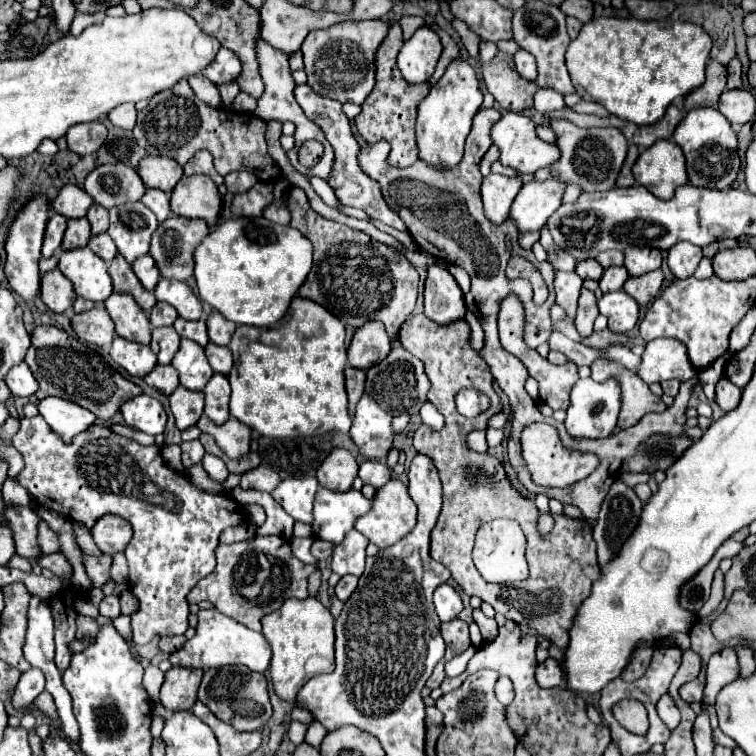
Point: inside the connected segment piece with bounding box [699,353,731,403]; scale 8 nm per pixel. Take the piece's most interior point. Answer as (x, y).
(708, 378)

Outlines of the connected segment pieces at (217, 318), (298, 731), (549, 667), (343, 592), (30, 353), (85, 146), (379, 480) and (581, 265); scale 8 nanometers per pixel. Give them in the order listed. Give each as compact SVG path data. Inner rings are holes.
M211 313L207 319L207 331L209 331L209 339L213 343L227 345L235 331L235 323L223 319L223 315L219 315L219 313Z
M291 721L291 727L289 727L289 737L291 737L291 741L293 741L295 745L303 743L303 737L305 737L305 733L307 733L307 727L309 727L309 725L305 725L305 723Z
M553 657L545 659L543 663L537 665L537 683L541 687L559 687L563 683L563 669L561 663Z
M345 575L345 577L341 577L341 581L339 581L337 587L335 587L335 595L337 595L337 599L345 603L345 601L351 597L351 593L355 591L355 587L357 587L357 577L353 577L353 575Z
M41 325L35 327L31 333L31 347L27 349L25 363L31 367L39 391L35 393L37 399L45 399L49 395L73 401L83 409L91 411L97 421L111 421L113 415L119 411L123 401L141 395L141 387L125 379L117 369L113 369L97 351L87 347L87 343L79 341L77 337L67 335L59 327Z
M91 121L91 123L71 127L65 137L73 153L89 155L89 153L95 153L103 145L107 137L107 127L101 121Z
M363 461L359 467L359 477L363 479L363 483L379 489L391 479L391 469L379 461Z
M585 259L585 261L579 261L579 263L577 263L575 273L577 273L581 279L595 279L595 281L599 281L601 275L603 275L603 267L601 267L595 259Z

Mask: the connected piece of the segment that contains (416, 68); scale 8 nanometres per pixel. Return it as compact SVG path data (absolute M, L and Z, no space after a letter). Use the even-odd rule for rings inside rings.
M429 27L415 31L415 35L403 43L397 55L397 67L403 79L411 85L425 83L433 75L441 51L443 47L435 31L431 31Z

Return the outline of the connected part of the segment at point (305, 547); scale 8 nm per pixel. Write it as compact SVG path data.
M291 537L289 539L289 543L291 543L291 549L293 549L293 553L303 561L303 563L311 563L311 565L317 565L317 561L309 555L309 547L311 547L311 543L313 543L313 539L311 537L305 537L305 539L297 539L297 537Z

